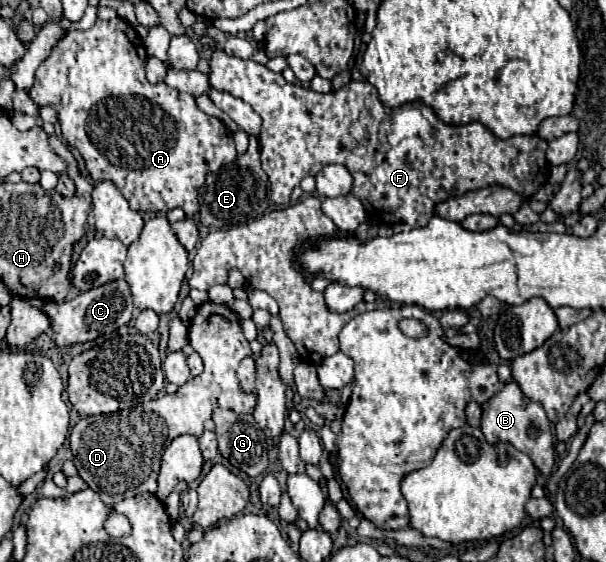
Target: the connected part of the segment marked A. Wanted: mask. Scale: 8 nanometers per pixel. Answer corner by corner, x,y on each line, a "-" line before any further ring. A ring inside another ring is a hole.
113,17
109,21
97,19
97,23
95,23
93,29
89,29
89,31
69,31
69,33
65,33
65,37
61,37
61,41
57,41
57,45
51,49
51,55
37,67
35,85
29,91
29,95
31,95
31,99
39,107
49,105
49,107
53,107
57,111
63,139
81,153
81,157
85,161
85,169
89,171
89,175
91,175
93,181
97,181
97,183
99,181
107,181
107,179
113,181
115,187
121,191
121,195
127,199
129,207
135,209
135,211
139,211
139,213
169,213
171,209
181,207
187,213
187,217
193,217
193,213
199,211
197,195
199,195
201,185
205,183
207,173
209,171
217,171
221,165
227,165
229,161
233,161
237,157
237,151
235,151
235,145
233,145
233,133
217,117
205,115
197,107
193,95
181,93
181,91
171,89
167,85
151,85
145,79
145,61
147,61
147,53
145,53
143,39
137,35
137,31
127,21
123,21
121,17

